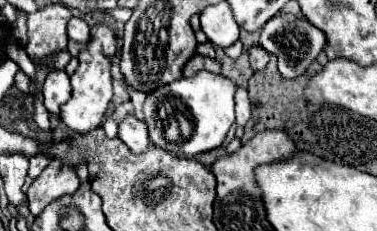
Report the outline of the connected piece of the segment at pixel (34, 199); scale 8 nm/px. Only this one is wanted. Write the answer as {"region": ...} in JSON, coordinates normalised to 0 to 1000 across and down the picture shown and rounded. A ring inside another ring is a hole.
{"region":[[[151,688],[130,706],[130,723],[82,792],[72,818],[72,896],[82,931],[109,931],[109,913],[162,844],[188,844],[215,801],[199,732]]]}

